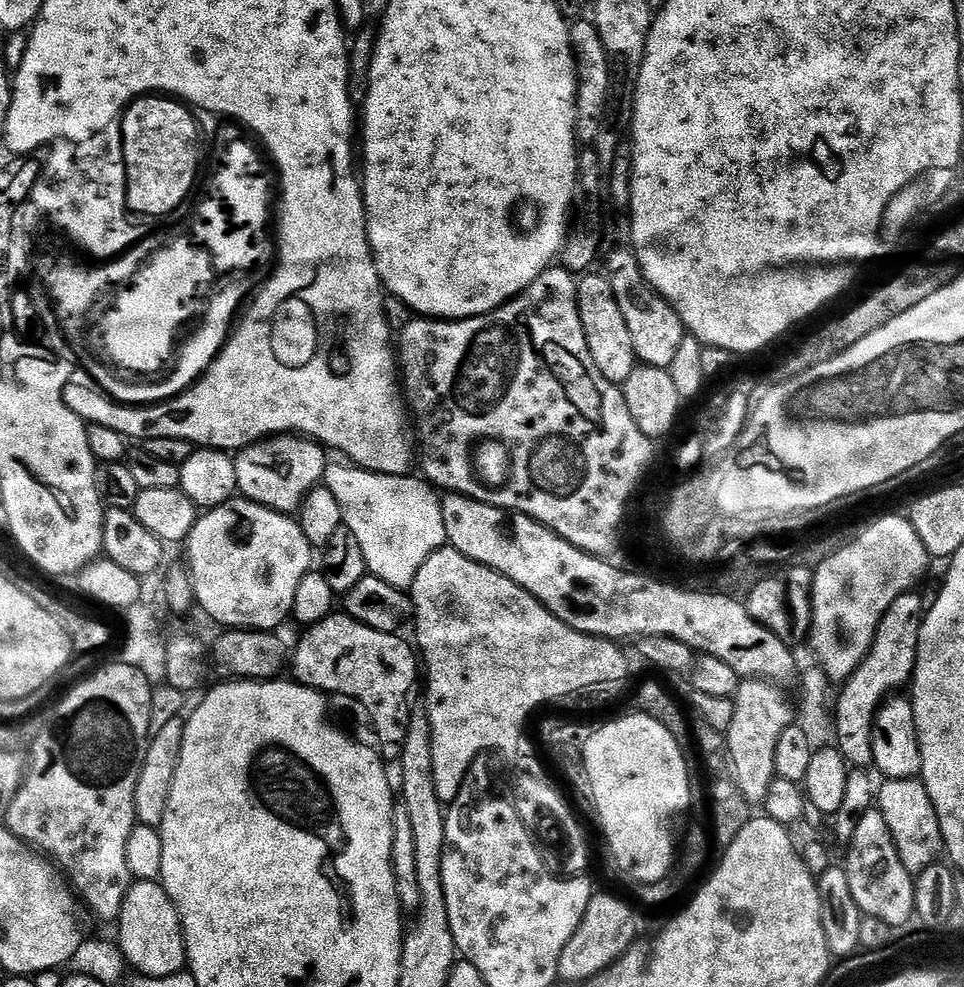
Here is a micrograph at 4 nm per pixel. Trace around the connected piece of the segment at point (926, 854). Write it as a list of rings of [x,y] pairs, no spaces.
[[[885,779],[883,783],[884,785],[881,788],[879,785],[875,793],[874,804],[882,814],[882,818],[886,818],[886,826],[890,826],[890,834],[894,838],[898,858],[902,858],[902,866],[906,866],[908,872],[927,873],[933,867],[931,864],[942,856],[945,846],[938,814],[934,810],[934,802],[930,802],[930,794],[926,790],[923,779]]]

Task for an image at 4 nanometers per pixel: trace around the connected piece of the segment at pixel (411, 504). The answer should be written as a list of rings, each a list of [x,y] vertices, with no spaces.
[[[351,462],[340,463],[344,464],[325,463],[322,484],[330,490],[330,494],[334,494],[334,498],[338,498],[344,527],[354,530],[354,538],[358,538],[358,546],[362,546],[362,554],[366,554],[369,573],[382,578],[382,582],[390,582],[390,586],[395,588],[411,589],[418,570],[422,570],[422,562],[446,544],[446,526],[442,522],[441,497],[437,489],[423,479],[415,480],[412,474],[395,476],[371,472]]]

